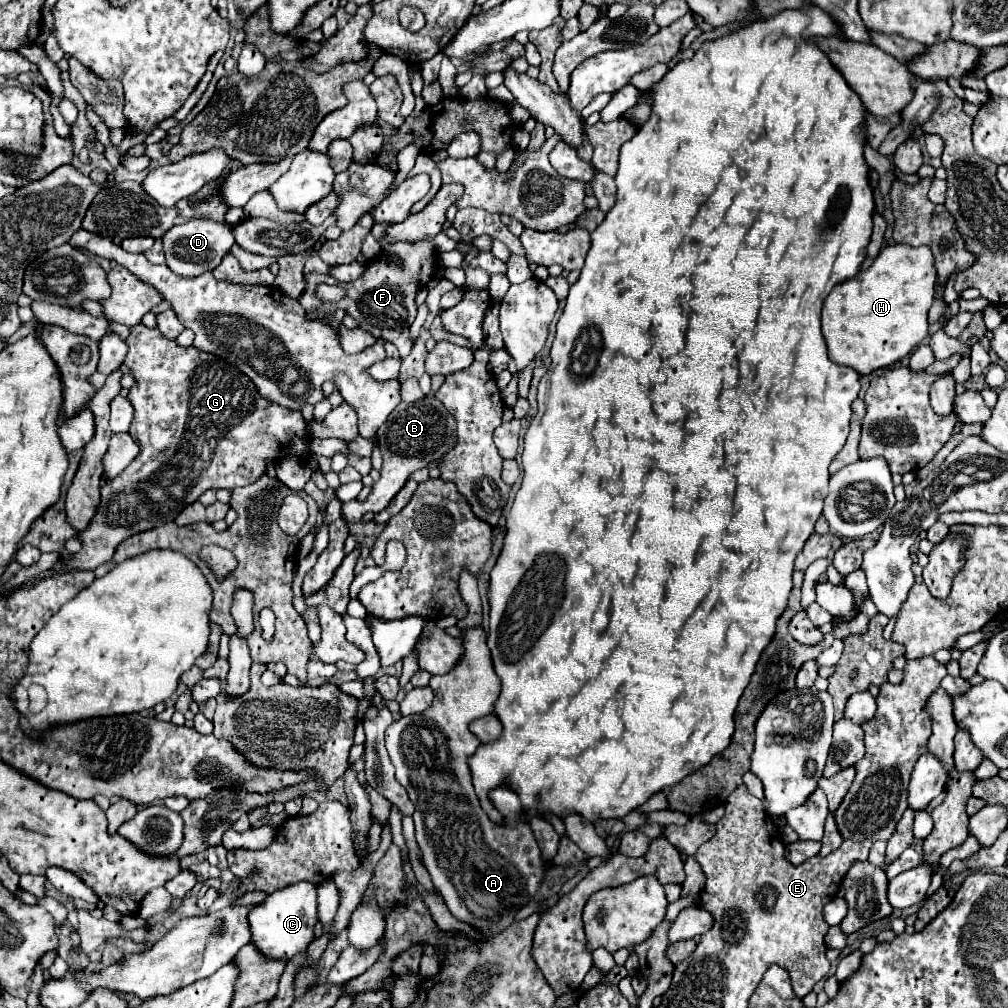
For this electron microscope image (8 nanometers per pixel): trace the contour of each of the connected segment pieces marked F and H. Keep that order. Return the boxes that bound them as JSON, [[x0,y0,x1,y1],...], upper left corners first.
[[297,222,439,358],[821,244,935,374]]

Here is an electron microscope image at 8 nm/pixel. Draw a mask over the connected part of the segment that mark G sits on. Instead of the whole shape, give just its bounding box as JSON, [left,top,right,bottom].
[53,324,313,570]

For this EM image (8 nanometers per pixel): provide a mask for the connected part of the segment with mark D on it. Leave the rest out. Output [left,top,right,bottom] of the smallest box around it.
[163,220,235,276]

